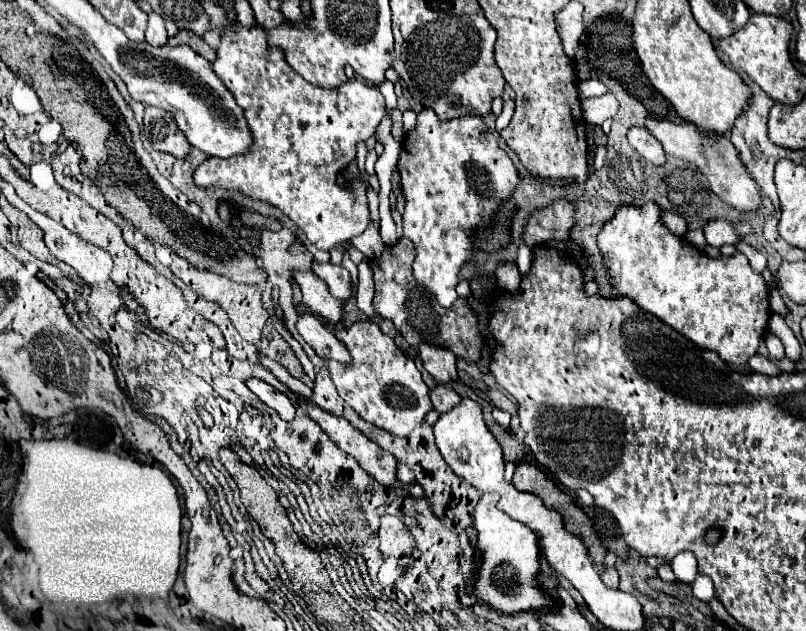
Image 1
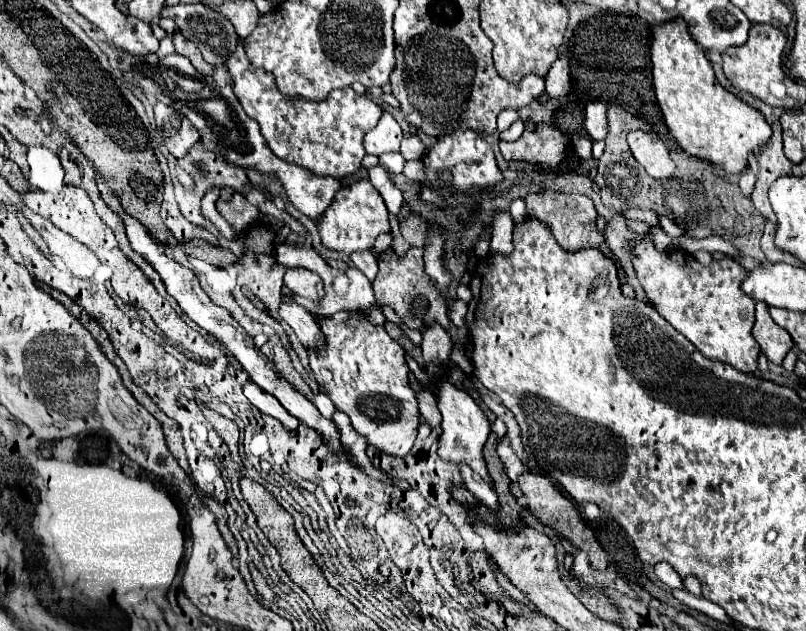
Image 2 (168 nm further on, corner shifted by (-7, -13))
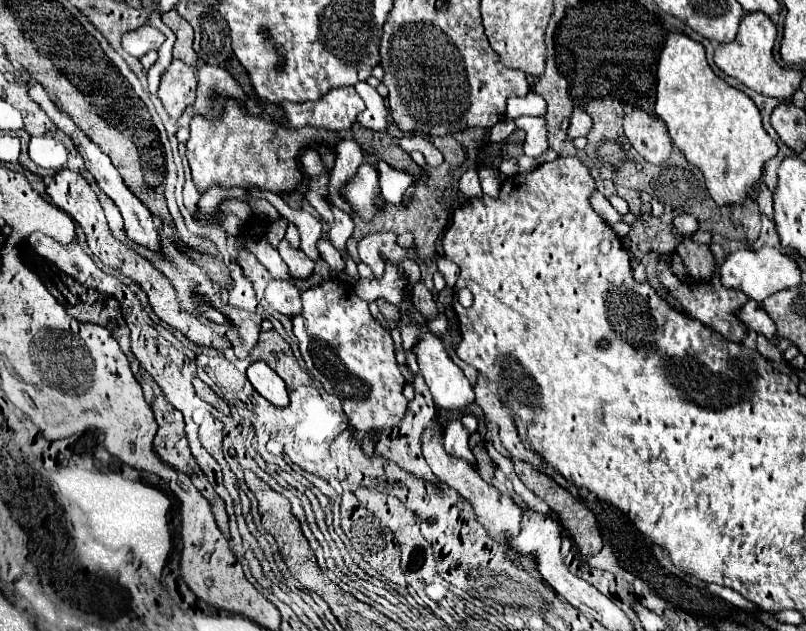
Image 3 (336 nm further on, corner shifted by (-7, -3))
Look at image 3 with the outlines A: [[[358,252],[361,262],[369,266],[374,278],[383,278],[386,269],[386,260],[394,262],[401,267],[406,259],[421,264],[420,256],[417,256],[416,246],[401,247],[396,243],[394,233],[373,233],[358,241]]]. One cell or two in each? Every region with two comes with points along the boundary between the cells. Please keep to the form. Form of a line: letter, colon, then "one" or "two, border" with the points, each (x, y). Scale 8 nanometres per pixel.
A: one

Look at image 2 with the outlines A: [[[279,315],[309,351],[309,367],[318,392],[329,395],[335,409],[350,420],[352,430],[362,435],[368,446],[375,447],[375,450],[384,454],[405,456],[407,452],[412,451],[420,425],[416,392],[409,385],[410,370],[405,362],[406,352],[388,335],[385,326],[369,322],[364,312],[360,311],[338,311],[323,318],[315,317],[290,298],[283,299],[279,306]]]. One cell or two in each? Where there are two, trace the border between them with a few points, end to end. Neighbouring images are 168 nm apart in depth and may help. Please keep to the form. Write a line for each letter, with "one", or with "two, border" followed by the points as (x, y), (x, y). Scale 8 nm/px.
A: two, border (317, 317), (316, 323), (322, 333), (323, 343), (316, 346), (310, 345), (307, 348)

